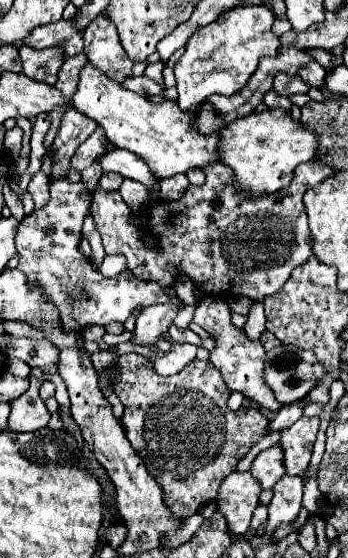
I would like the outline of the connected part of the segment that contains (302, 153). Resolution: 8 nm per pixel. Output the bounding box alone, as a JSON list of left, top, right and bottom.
[219,109,317,195]

